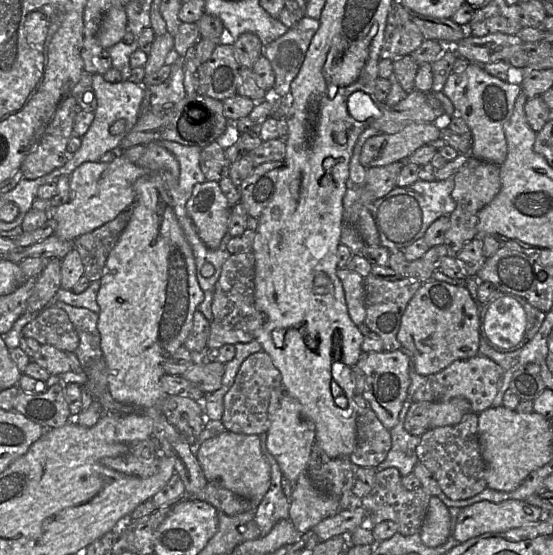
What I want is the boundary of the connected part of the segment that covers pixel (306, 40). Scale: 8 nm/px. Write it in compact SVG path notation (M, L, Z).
M305 16L285 34L264 47L263 55L269 60L275 74L275 82L270 92L273 97L288 96L291 83L304 62L318 28L319 20Z

